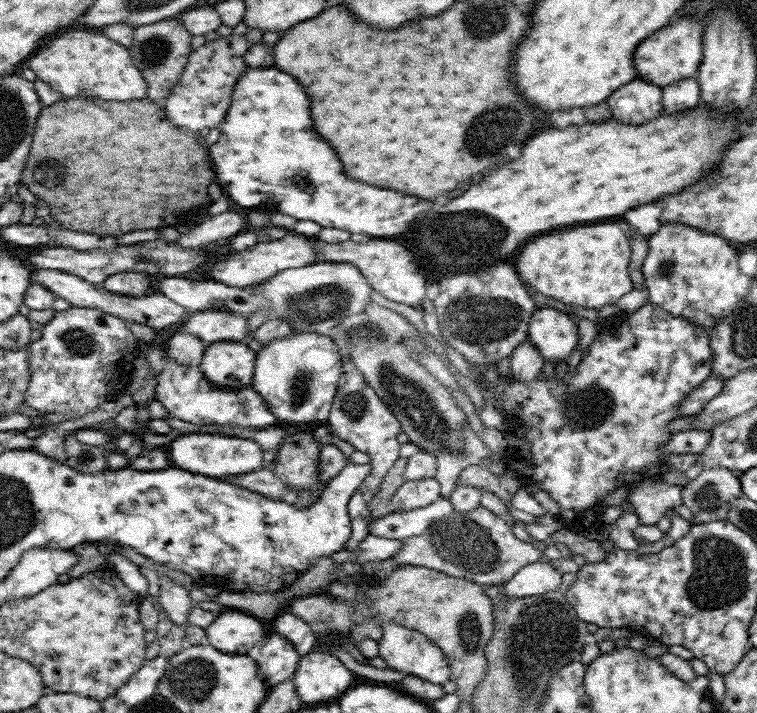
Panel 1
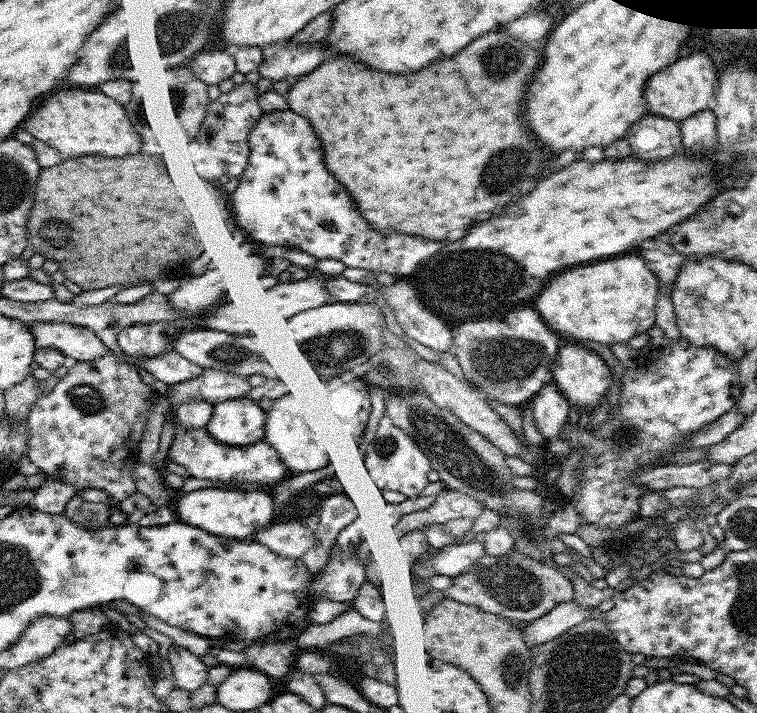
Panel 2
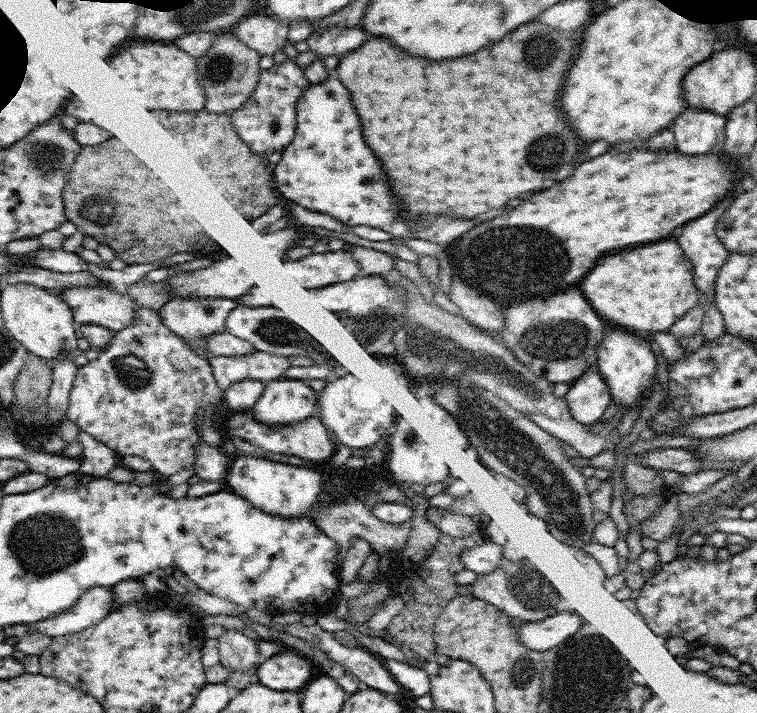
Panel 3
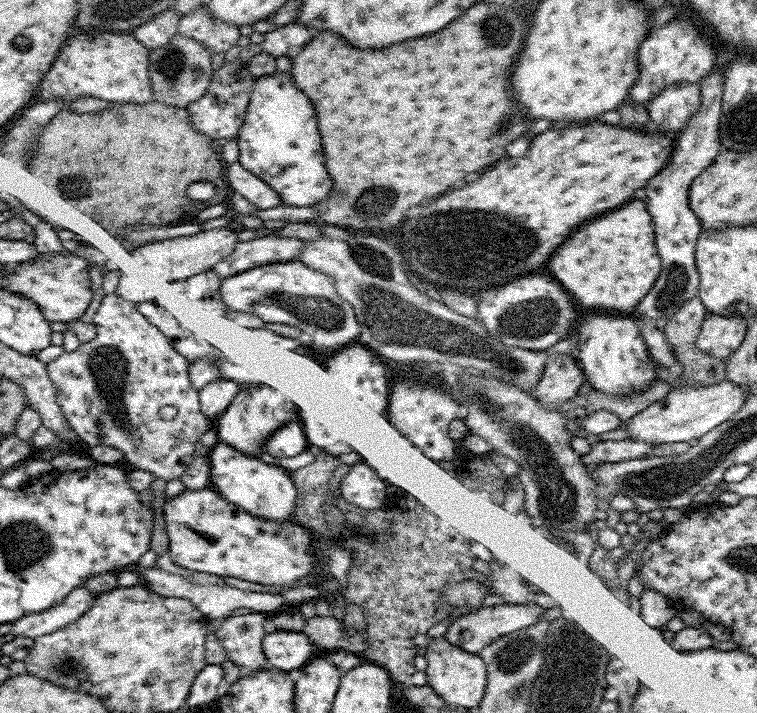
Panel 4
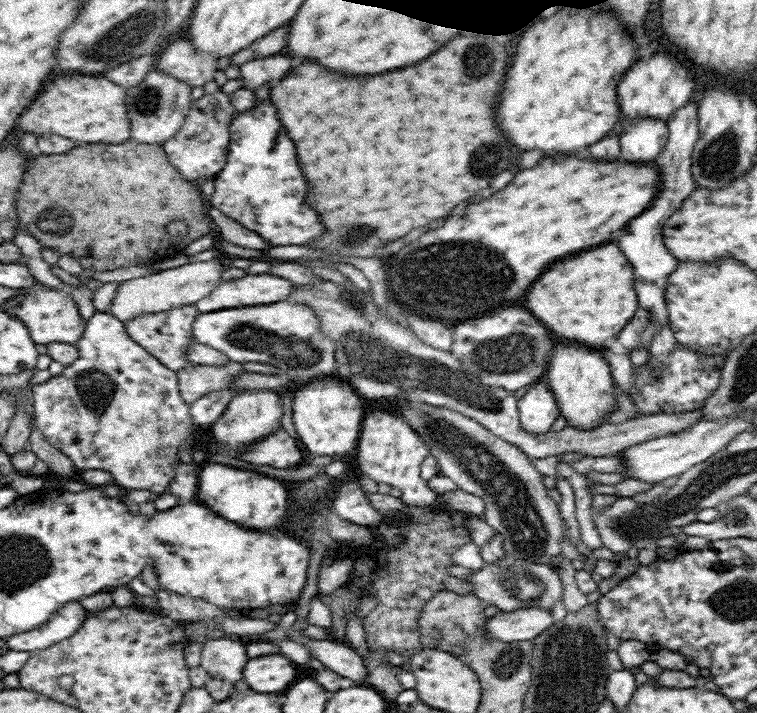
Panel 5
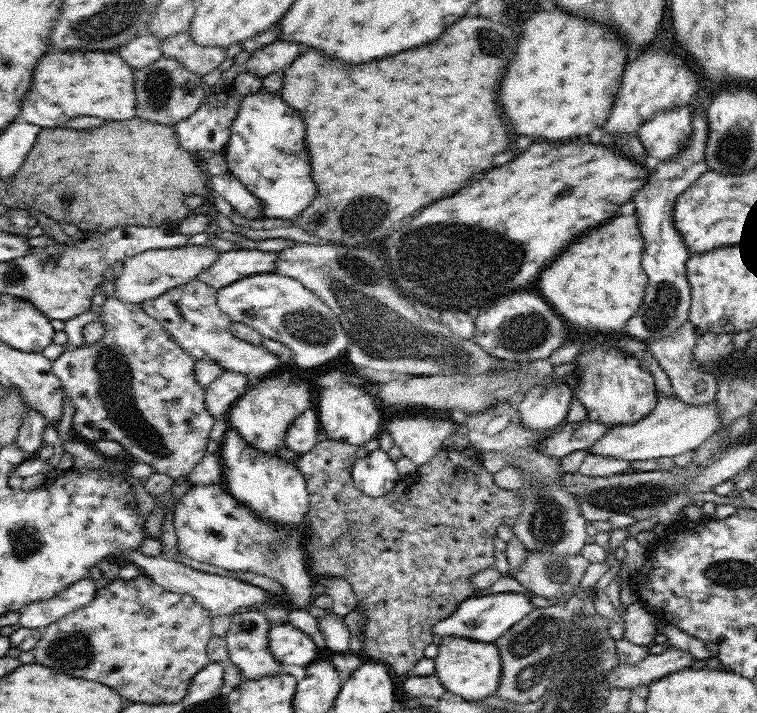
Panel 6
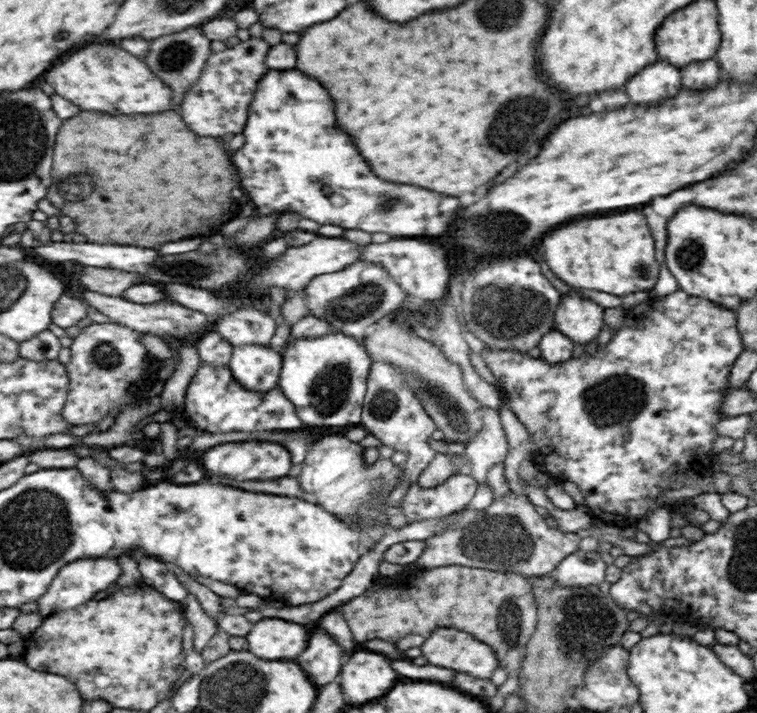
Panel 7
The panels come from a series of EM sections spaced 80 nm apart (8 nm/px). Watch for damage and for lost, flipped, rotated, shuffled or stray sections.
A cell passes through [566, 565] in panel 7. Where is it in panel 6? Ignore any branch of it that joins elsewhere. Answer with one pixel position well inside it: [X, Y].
[485, 617]

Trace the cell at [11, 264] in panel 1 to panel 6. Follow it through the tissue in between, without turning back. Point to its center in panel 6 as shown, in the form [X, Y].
[20, 323]

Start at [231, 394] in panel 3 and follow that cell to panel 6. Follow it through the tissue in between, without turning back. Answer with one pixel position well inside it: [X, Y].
[231, 387]

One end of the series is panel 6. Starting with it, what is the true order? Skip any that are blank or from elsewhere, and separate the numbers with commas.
6, 4, 5, 3, 2, 1, 7

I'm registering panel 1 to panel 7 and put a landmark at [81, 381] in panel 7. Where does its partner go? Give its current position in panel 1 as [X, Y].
[50, 365]

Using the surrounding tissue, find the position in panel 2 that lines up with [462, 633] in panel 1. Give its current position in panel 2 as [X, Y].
[501, 668]

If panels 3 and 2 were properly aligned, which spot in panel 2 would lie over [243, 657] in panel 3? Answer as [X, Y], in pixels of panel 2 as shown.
[202, 682]

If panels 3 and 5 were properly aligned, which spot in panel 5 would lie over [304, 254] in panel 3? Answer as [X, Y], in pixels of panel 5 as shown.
[245, 276]

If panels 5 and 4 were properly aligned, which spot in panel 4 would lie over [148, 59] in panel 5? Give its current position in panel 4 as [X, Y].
[174, 17]

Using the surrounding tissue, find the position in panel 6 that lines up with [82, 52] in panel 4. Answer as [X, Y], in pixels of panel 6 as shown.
[68, 71]

